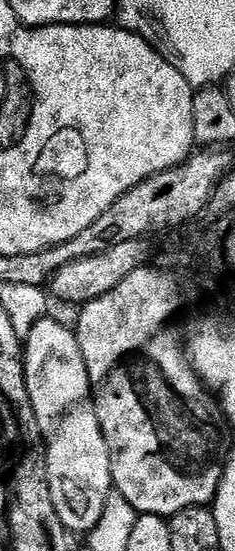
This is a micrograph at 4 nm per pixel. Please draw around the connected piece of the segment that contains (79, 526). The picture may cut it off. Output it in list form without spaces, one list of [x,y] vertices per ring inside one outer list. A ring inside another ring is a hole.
[[[43,318],[33,326],[23,341],[24,346],[24,369],[26,370],[26,390],[30,390],[30,402],[32,409],[36,415],[36,421],[40,427],[40,439],[44,441],[44,448],[48,452],[48,481],[50,482],[50,498],[54,498],[54,507],[58,510],[58,518],[62,518],[62,526],[66,526],[68,531],[73,534],[87,534],[94,530],[94,526],[98,526],[98,522],[102,518],[102,512],[106,510],[106,502],[108,496],[113,492],[112,487],[112,459],[110,458],[110,450],[106,446],[106,438],[102,434],[102,426],[98,422],[98,414],[94,406],[94,398],[92,397],[92,383],[90,382],[90,374],[86,370],[86,358],[82,358],[82,350],[78,346],[78,338],[75,331],[71,327],[68,328],[64,324],[59,324],[51,318]]]

